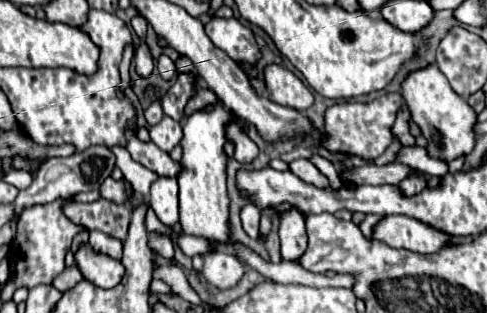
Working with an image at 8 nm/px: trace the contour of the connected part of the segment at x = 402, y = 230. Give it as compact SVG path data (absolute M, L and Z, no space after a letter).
M405 214L387 216L373 230L373 236L391 248L407 248L417 254L433 254L453 242L449 234L441 234L441 230L433 230L415 218L405 218Z

